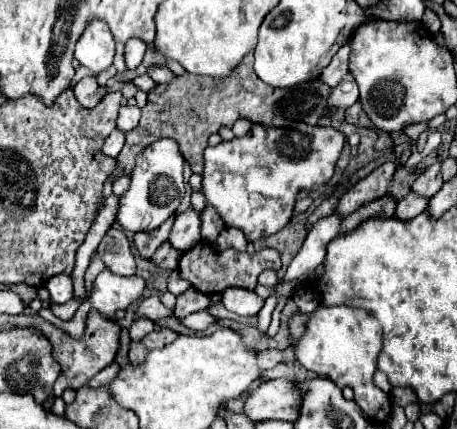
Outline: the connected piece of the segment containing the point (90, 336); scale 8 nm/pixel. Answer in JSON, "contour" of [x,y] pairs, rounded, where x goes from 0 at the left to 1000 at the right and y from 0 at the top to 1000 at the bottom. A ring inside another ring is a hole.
{"contour":[[[197,723],[193,751],[188,751],[188,779],[184,779],[179,793],[162,793],[158,783],[149,783],[144,774],[131,774],[105,746],[83,741],[83,737],[79,741],[66,737],[66,760],[79,760],[83,769],[96,774],[96,783],[109,788],[109,797],[114,797],[114,830],[136,853],[136,876],[118,895],[114,928],[118,923],[136,923],[136,914],[144,904],[171,909],[175,900],[193,895],[193,886],[206,881],[228,853],[249,844],[249,834],[258,825],[258,811],[263,811],[263,774],[267,774],[267,765],[249,746],[223,737],[214,723]]]}

